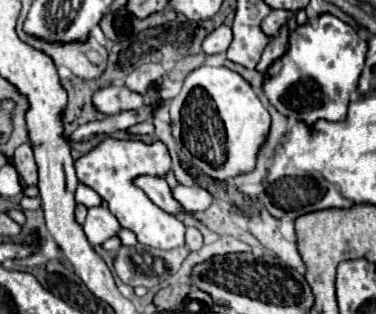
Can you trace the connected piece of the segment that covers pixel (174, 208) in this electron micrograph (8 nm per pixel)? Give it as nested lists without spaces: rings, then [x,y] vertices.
[[[142,176],[142,178],[134,180],[134,184],[140,186],[140,188],[148,194],[148,198],[150,198],[156,206],[160,206],[162,210],[166,210],[168,214],[174,214],[174,216],[176,216],[176,214],[190,214],[190,212],[186,212],[186,210],[178,204],[178,200],[174,200],[174,194],[172,194],[172,190],[170,190],[170,186],[166,184],[164,178]]]

